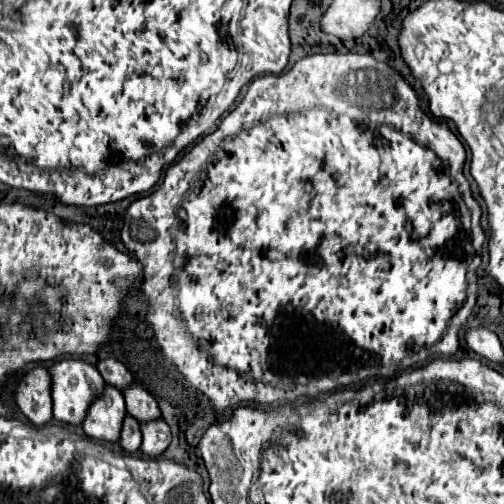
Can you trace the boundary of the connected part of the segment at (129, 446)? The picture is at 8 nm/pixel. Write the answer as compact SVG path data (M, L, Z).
M126 416L124 426L122 426L122 436L120 436L120 446L122 446L126 452L138 452L140 444L142 444L140 424L138 424L132 416Z

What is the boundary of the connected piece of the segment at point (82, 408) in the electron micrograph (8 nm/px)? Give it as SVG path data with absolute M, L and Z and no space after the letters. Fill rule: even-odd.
M66 358L56 362L52 368L52 398L54 398L54 418L58 422L70 424L70 426L80 426L84 422L84 416L90 408L90 404L104 392L106 382L102 380L100 372L90 366L84 360L74 360L74 358Z

